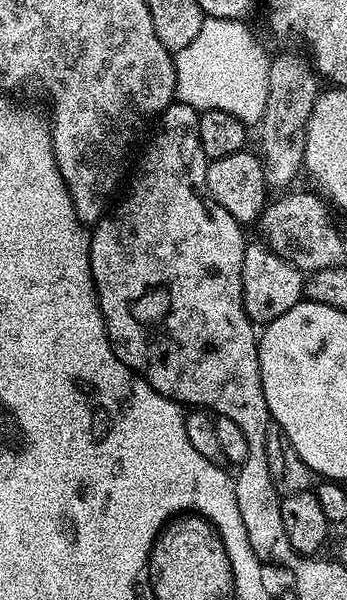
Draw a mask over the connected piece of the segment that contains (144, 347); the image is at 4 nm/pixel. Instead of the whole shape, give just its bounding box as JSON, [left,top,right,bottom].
[90,101,294,567]

